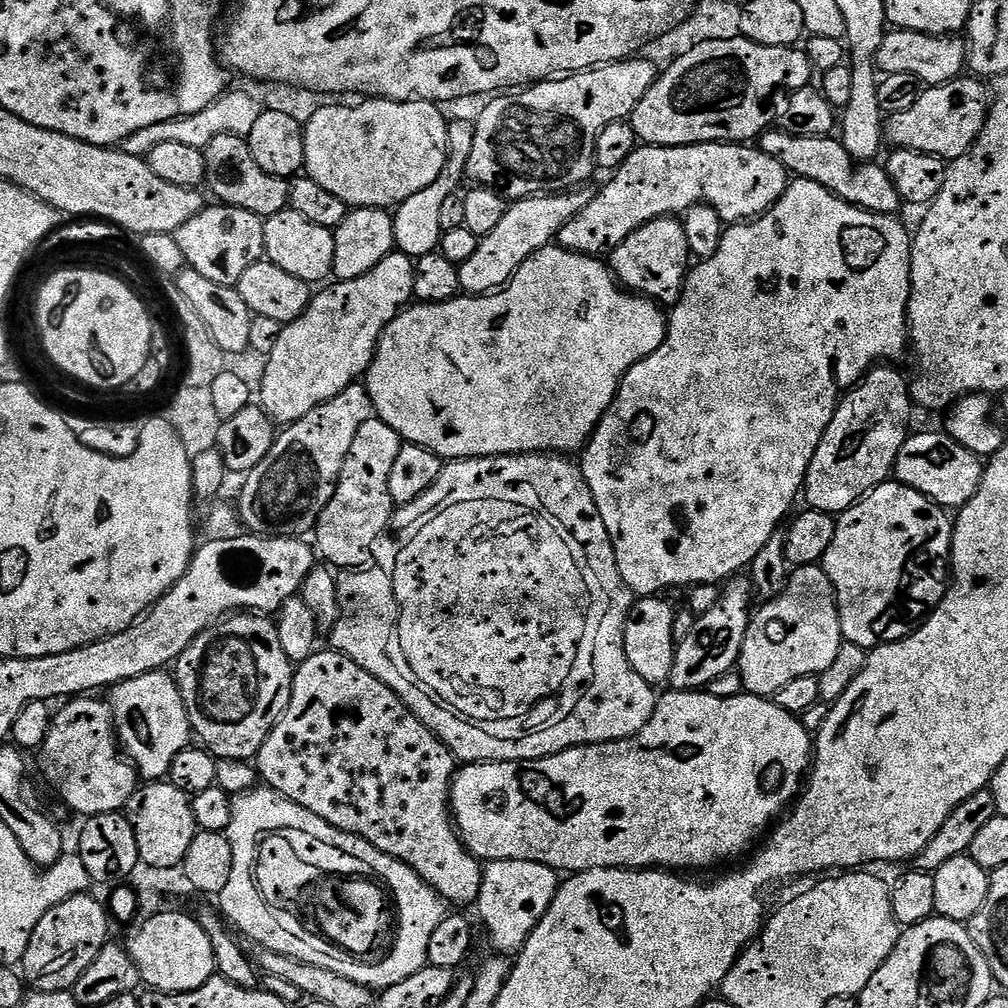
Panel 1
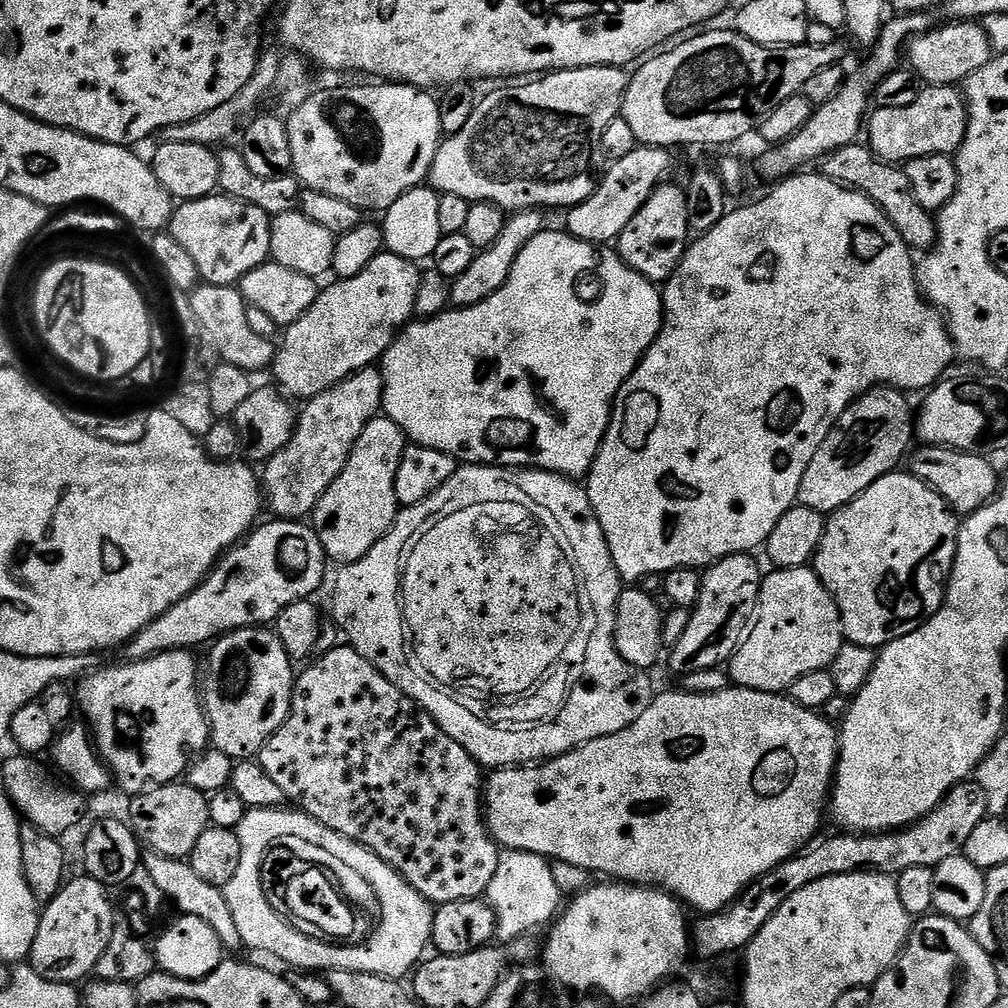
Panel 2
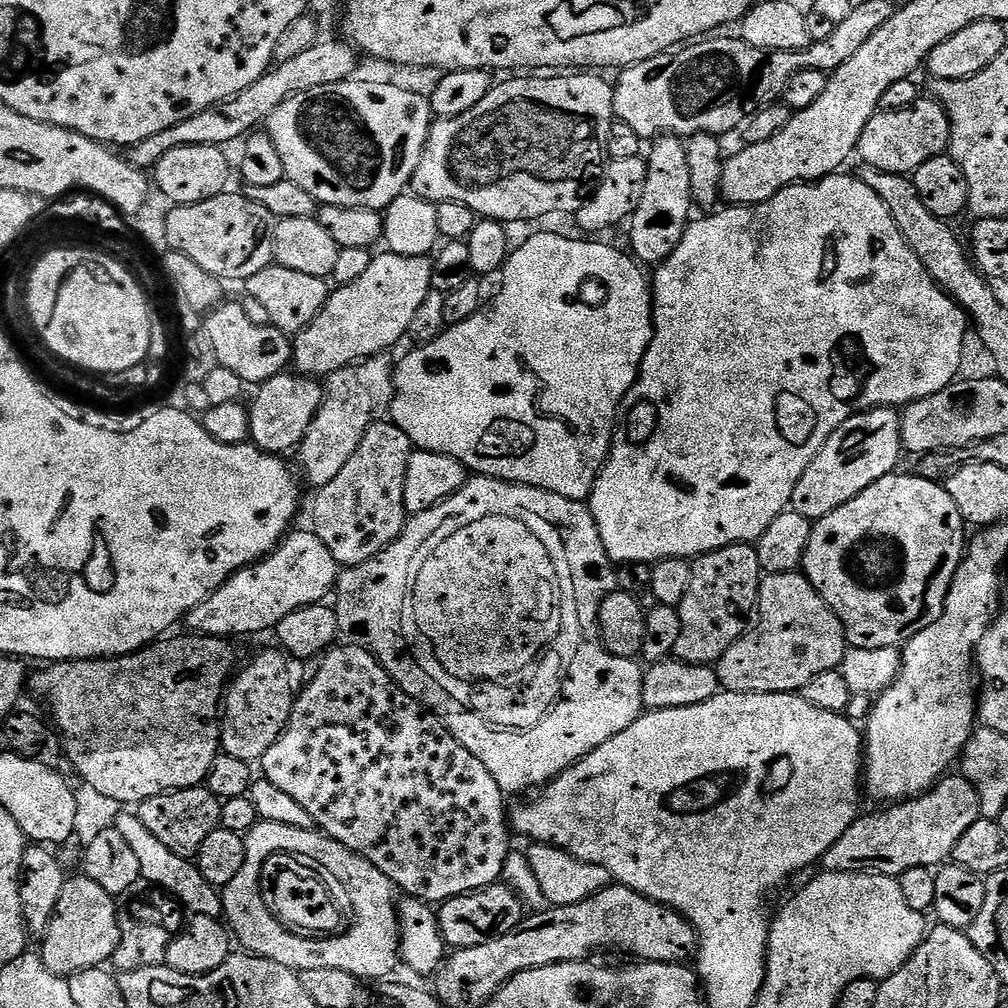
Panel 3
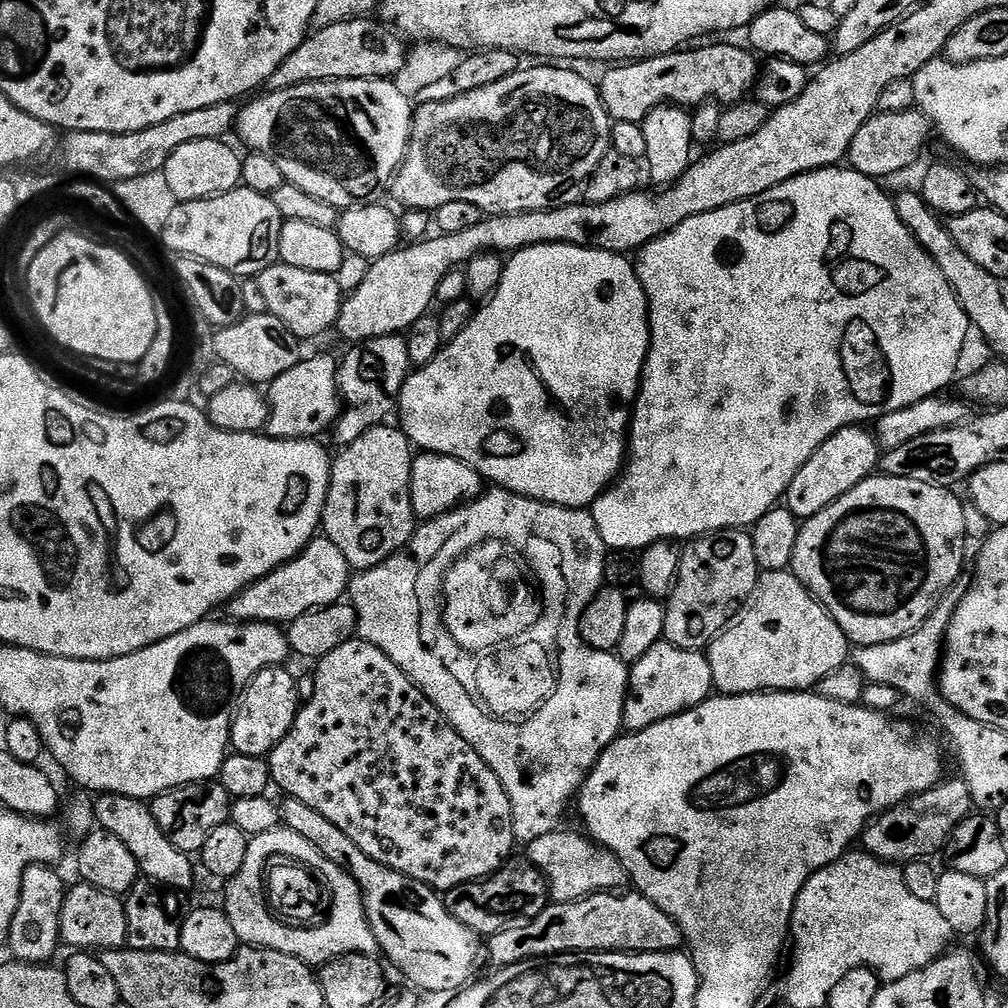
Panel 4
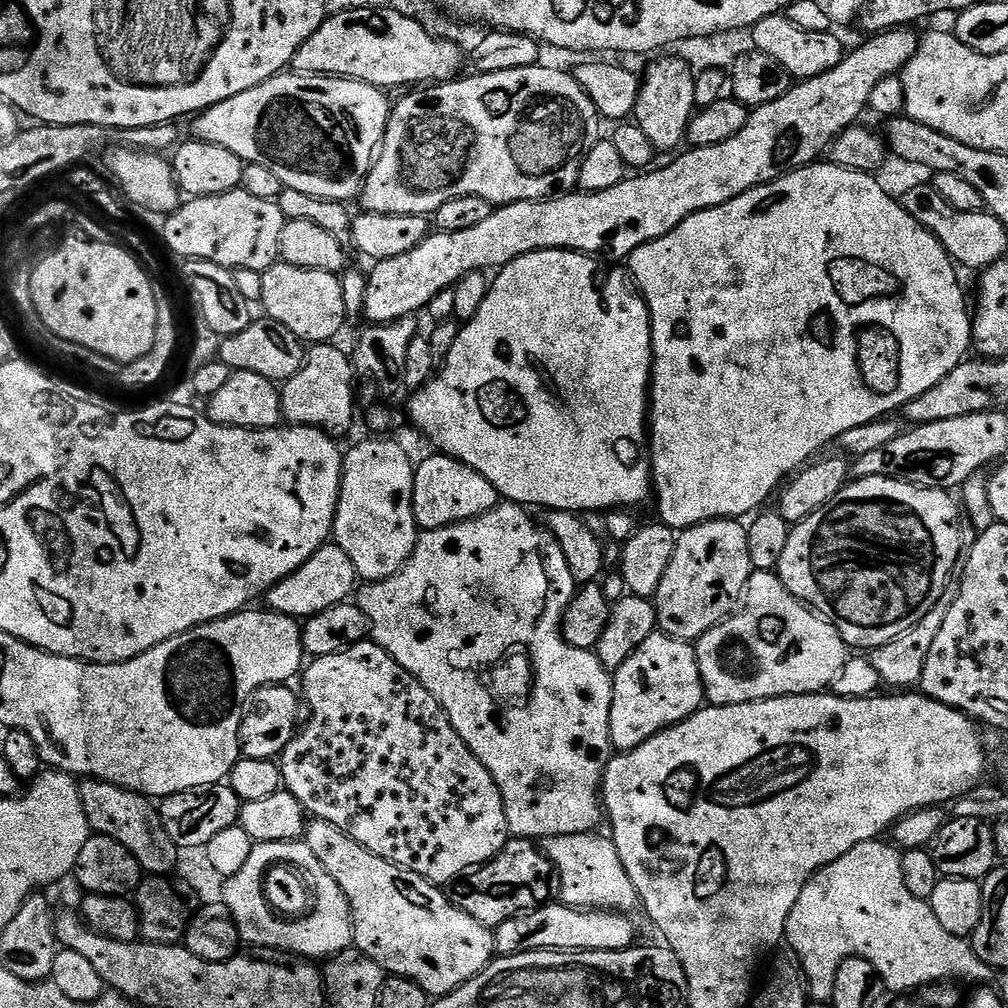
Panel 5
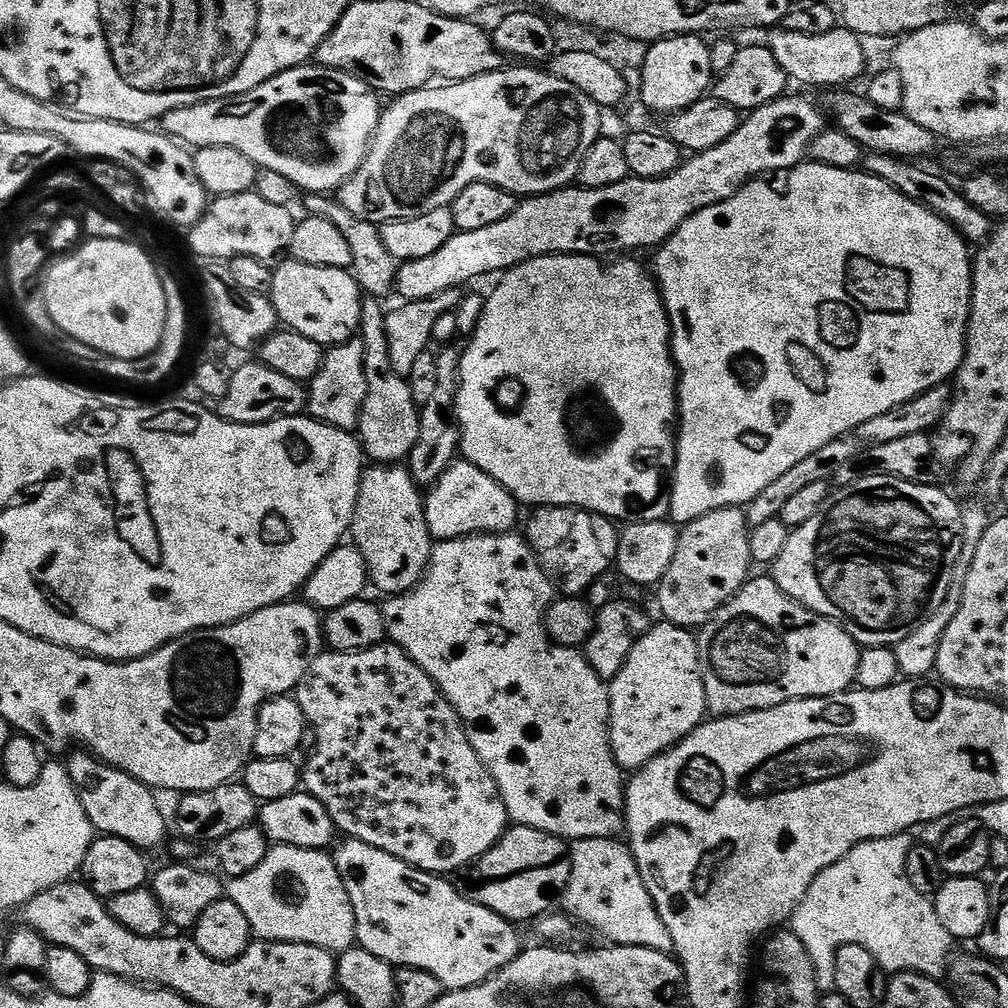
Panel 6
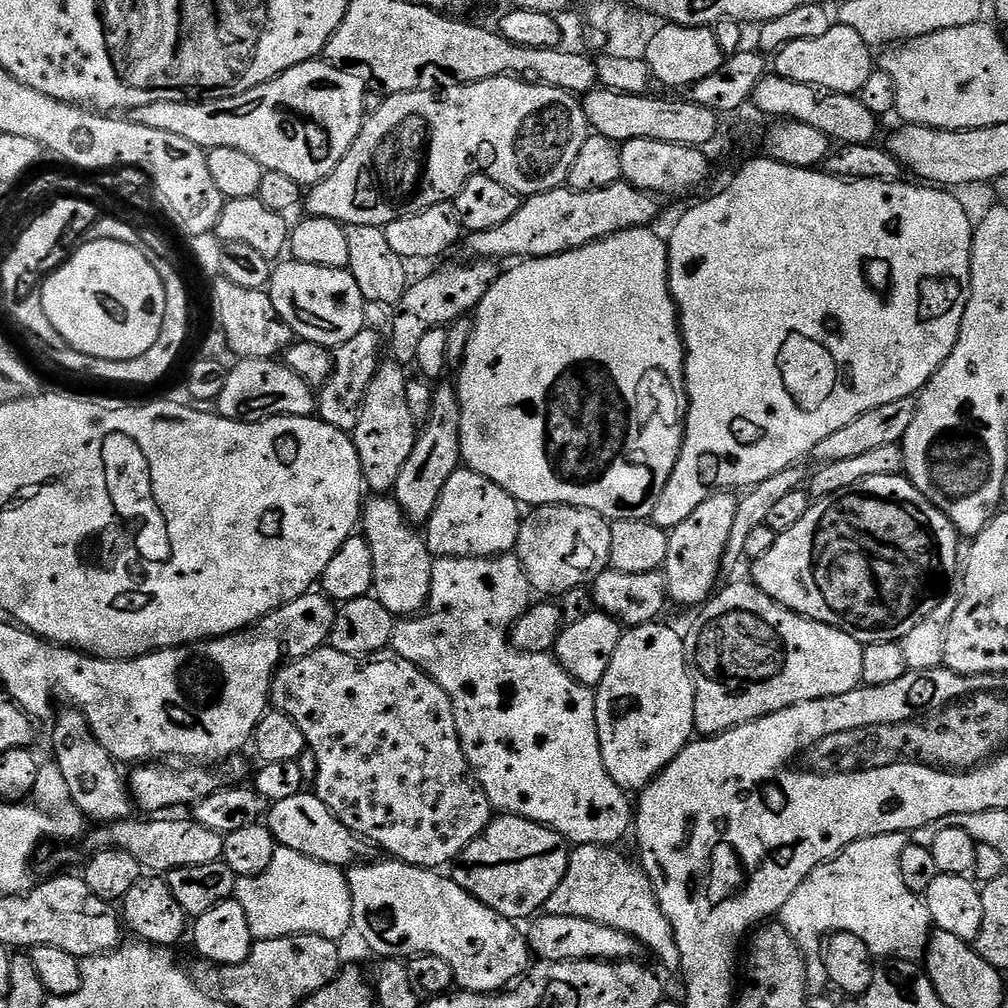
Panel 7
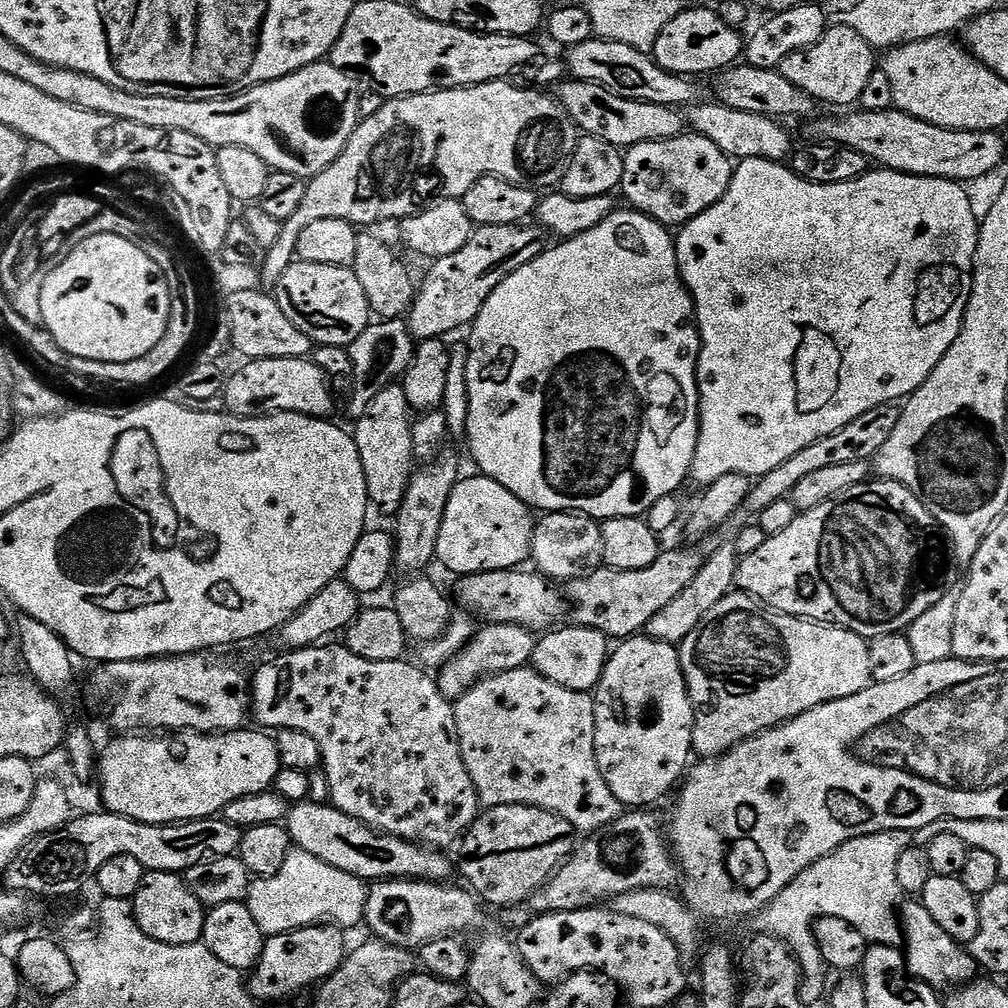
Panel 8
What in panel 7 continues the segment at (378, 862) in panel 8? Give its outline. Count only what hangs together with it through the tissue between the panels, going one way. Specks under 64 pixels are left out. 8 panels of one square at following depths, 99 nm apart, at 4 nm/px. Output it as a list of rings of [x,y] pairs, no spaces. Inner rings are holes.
[[[305,790],[294,794],[294,798],[286,798],[283,802],[271,805],[266,812],[266,827],[272,832],[277,845],[290,850],[298,850],[298,854],[314,858],[318,862],[326,862],[335,868],[349,869],[357,864],[374,864],[378,860],[378,849],[376,845],[355,836],[346,826],[342,826],[334,818],[334,814],[326,805],[319,800],[311,791]]]

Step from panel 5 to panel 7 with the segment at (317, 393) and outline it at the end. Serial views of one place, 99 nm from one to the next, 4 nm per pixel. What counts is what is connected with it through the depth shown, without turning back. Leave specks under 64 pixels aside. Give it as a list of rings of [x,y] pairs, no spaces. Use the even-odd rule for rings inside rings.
[[[372,326],[364,327],[358,334],[354,334],[354,338],[350,338],[350,342],[335,349],[332,373],[318,392],[316,401],[318,419],[343,432],[349,434],[355,432],[358,426],[360,403],[364,401],[366,390],[381,363],[380,336],[372,329]]]

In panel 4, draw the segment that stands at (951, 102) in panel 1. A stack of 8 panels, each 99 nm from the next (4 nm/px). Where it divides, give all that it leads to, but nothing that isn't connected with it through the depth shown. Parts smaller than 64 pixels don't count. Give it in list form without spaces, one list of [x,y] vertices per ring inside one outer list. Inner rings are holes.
[[[919,110],[874,114],[862,126],[862,130],[854,134],[854,140],[848,146],[847,167],[873,178],[892,176],[895,172],[910,167],[919,158],[920,151],[928,140],[928,132],[930,136],[929,122]]]

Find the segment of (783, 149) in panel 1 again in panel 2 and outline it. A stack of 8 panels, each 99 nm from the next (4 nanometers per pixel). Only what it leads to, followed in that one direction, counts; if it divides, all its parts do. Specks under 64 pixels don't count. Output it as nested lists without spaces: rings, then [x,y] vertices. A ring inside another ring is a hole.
[[[860,142],[842,146],[837,152],[830,153],[824,157],[822,167],[823,175],[835,184],[855,188],[870,197],[880,207],[882,214],[886,214],[894,230],[898,230],[900,237],[908,243],[909,249],[924,254],[936,247],[936,221],[933,213],[927,212],[918,198],[914,198],[910,190],[910,178],[906,178],[903,167],[879,160],[871,148]]]

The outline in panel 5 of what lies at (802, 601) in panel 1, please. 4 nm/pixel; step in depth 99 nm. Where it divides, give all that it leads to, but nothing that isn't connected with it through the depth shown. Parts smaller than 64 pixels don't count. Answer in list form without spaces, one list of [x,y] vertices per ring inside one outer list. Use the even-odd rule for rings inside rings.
[[[753,571],[748,580],[748,587],[742,597],[742,607],[718,626],[706,630],[706,634],[695,641],[694,647],[700,663],[700,677],[704,683],[707,703],[718,708],[773,700],[779,696],[823,693],[835,685],[850,655],[849,645],[845,644],[832,621],[824,619],[819,612],[790,594],[776,572],[757,571]]]

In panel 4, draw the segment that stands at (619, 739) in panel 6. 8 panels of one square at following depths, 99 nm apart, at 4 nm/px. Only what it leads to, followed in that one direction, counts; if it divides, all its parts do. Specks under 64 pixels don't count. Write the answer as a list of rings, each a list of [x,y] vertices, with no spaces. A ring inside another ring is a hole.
[[[661,642],[650,646],[628,674],[628,697],[624,703],[624,728],[628,732],[641,732],[654,722],[682,714],[713,695],[710,662],[703,651],[691,652]]]

